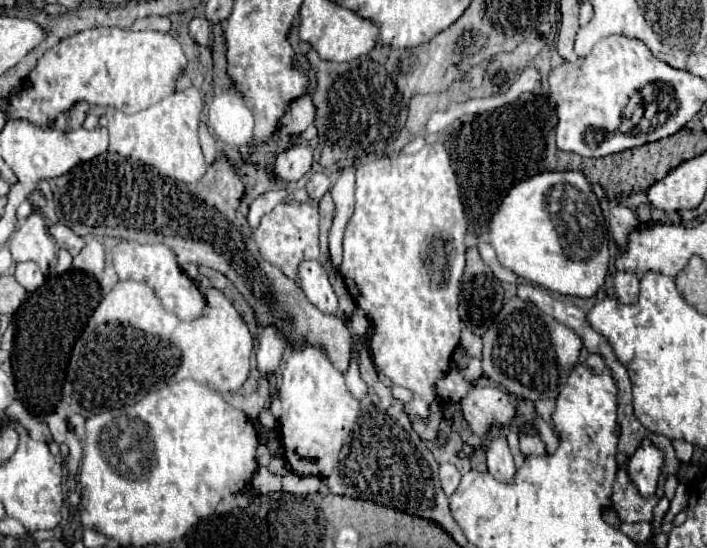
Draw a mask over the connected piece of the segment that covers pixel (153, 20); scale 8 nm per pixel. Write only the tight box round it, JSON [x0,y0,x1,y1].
[129,17,171,31]

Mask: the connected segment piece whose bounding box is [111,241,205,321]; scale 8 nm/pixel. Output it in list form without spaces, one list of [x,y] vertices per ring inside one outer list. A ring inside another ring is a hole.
[[[119,241],[113,251],[113,267],[119,275],[119,279],[133,279],[133,281],[143,281],[149,287],[153,287],[155,295],[161,299],[161,305],[175,313],[179,319],[199,319],[203,315],[205,299],[195,285],[195,281],[179,267],[177,257],[171,247],[165,245],[145,245],[145,243],[135,243],[135,241]]]

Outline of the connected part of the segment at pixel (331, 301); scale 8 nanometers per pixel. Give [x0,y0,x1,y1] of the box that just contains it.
[299,261,337,313]

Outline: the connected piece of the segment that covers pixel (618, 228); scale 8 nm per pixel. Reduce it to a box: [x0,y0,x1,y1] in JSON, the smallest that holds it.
[611,205,637,245]

